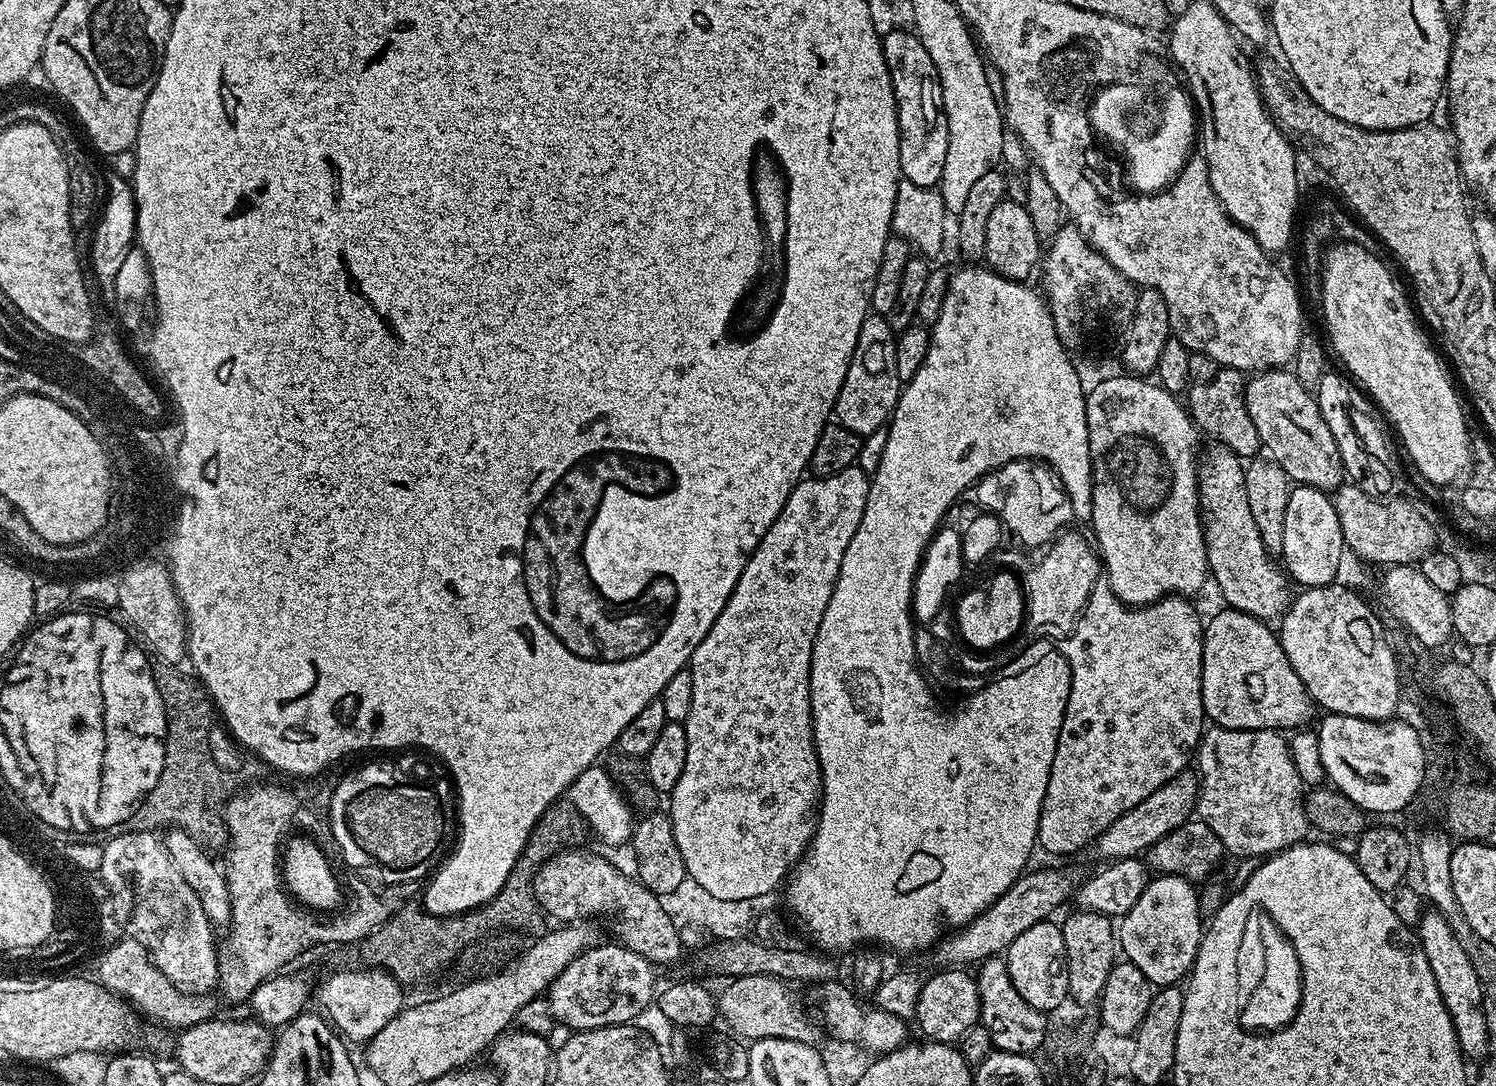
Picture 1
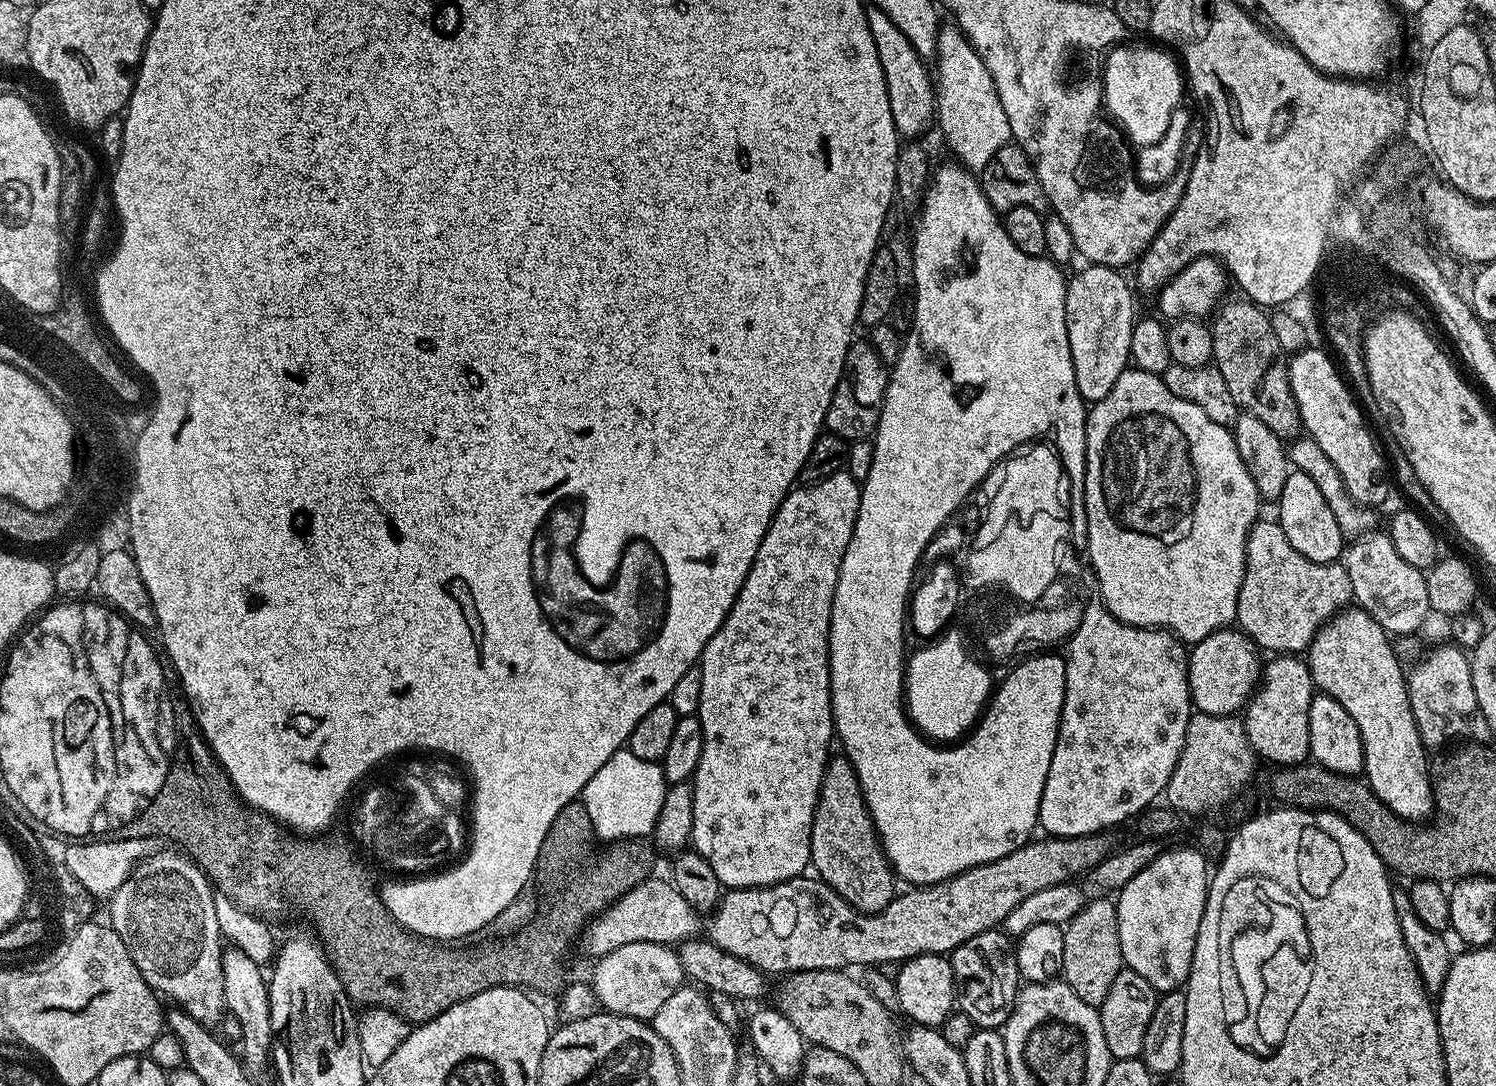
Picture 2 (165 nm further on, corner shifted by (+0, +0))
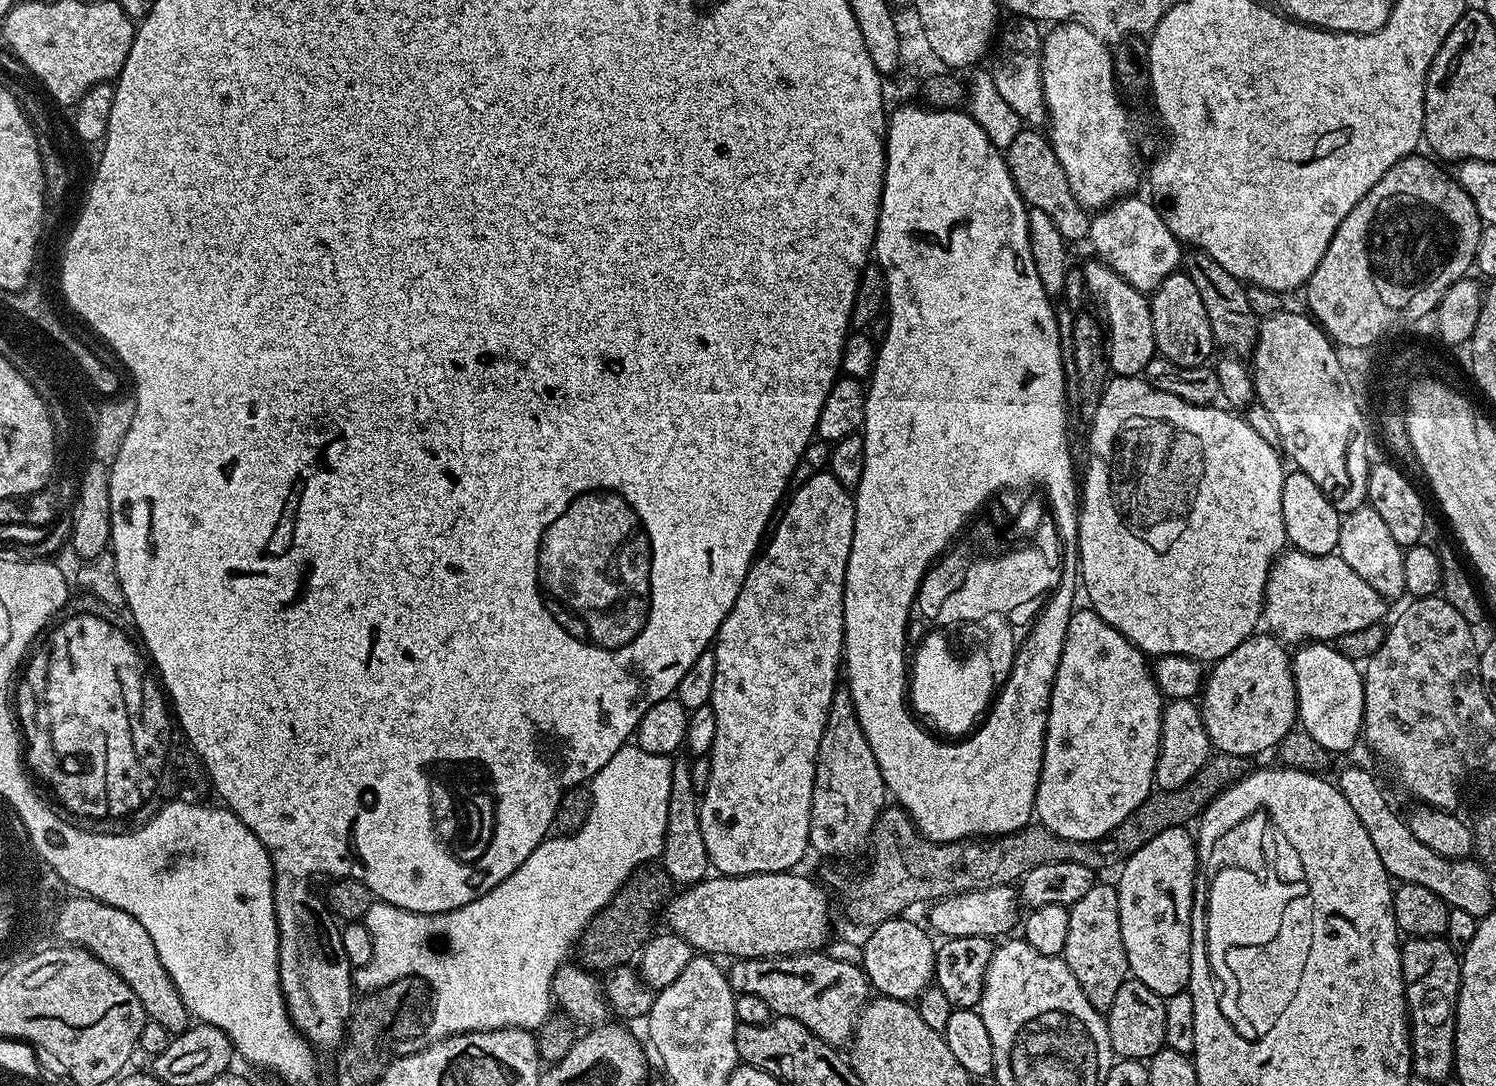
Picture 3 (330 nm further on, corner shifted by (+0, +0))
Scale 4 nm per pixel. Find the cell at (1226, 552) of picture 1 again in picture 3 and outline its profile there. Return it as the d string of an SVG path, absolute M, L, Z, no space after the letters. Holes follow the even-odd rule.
M1285 550L1276 557L1268 576L1262 620L1277 640L1288 646L1303 646L1309 642L1336 642L1339 636L1364 632L1383 618L1384 607L1384 596L1350 570L1339 554L1315 556Z

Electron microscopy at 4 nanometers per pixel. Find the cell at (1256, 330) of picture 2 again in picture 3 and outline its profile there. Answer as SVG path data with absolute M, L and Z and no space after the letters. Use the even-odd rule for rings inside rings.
M1192 250L1183 257L1182 268L1194 282L1198 294L1202 294L1202 306L1206 306L1206 318L1210 318L1212 339L1219 347L1221 344L1224 350L1232 350L1236 336L1255 337L1258 317L1254 310L1250 310L1248 288L1238 278L1234 278L1234 274L1230 274L1221 261L1210 258L1207 252Z

